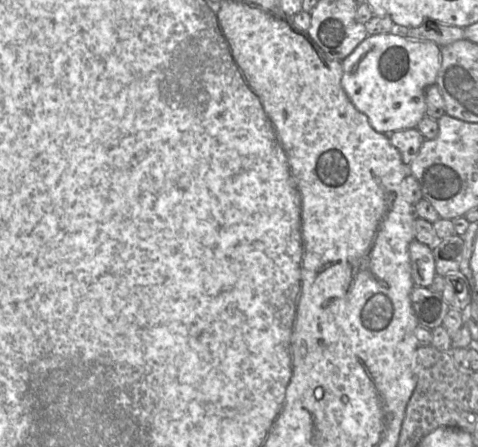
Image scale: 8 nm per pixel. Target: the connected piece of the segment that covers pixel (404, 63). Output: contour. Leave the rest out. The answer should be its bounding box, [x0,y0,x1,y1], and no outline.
[341,33,441,135]

